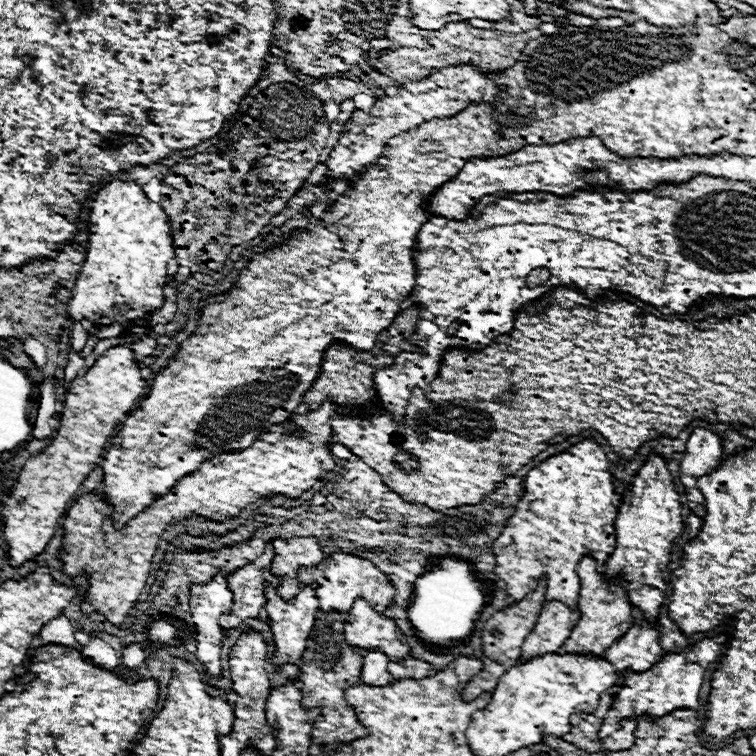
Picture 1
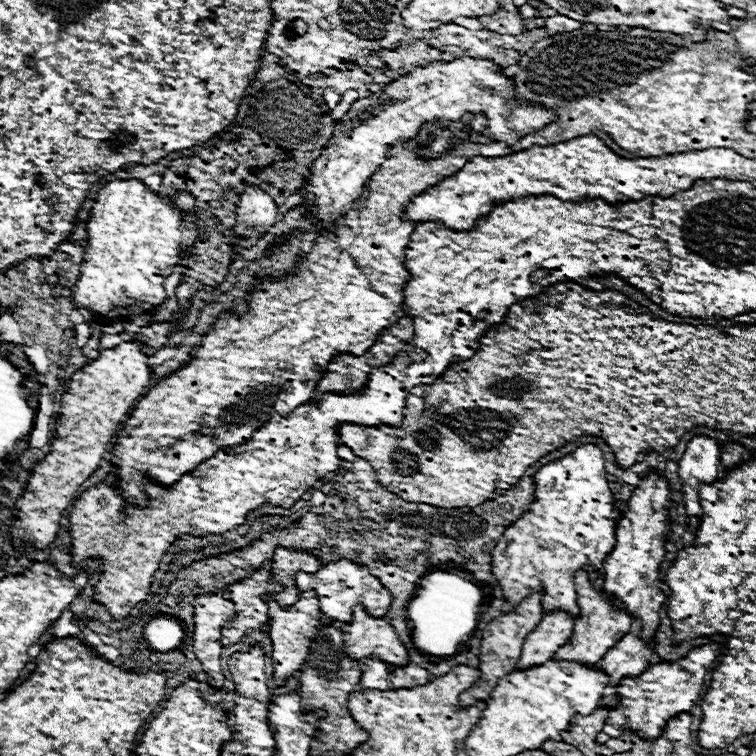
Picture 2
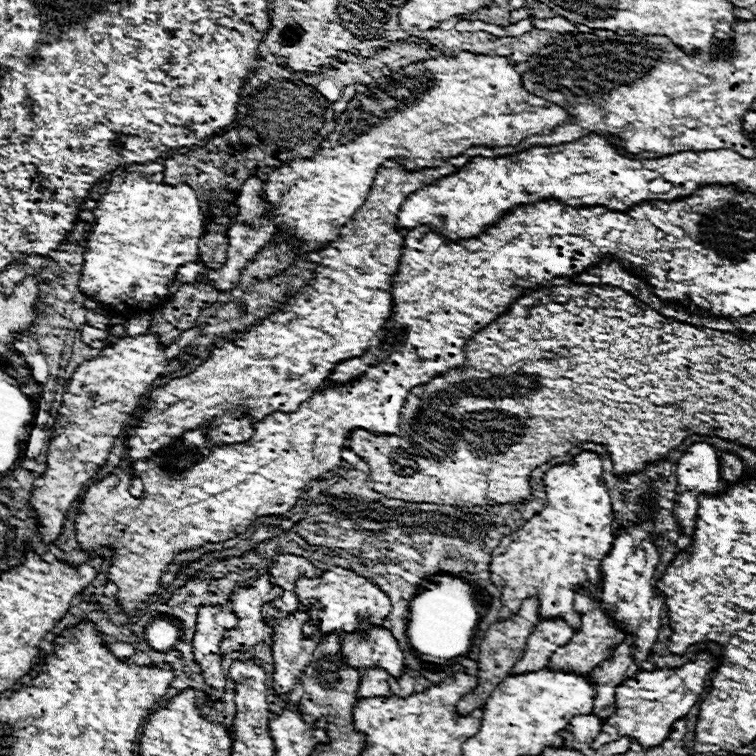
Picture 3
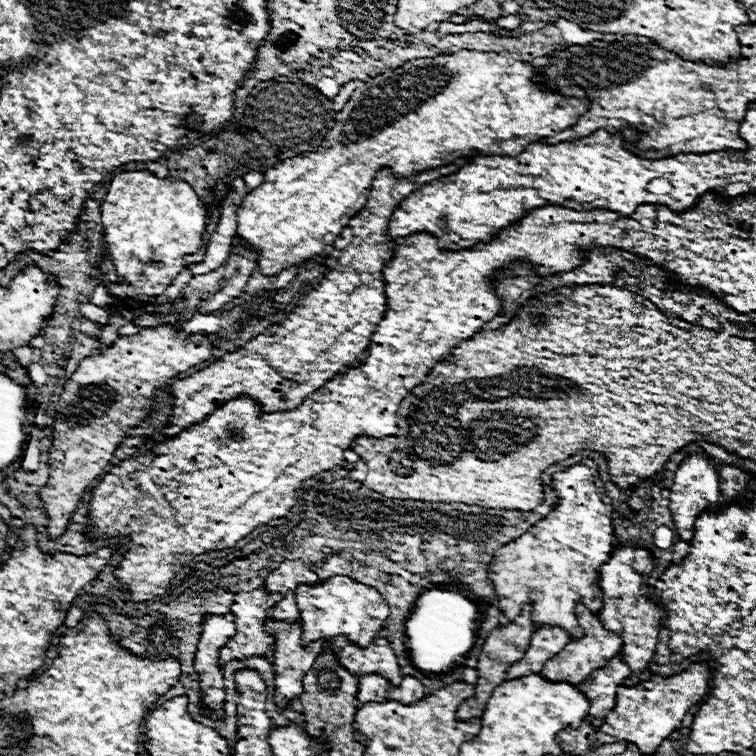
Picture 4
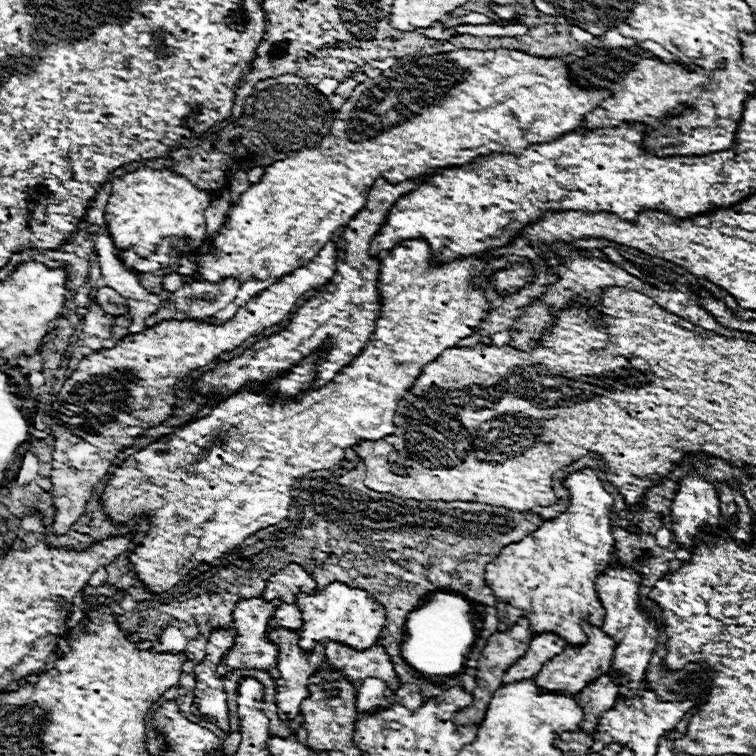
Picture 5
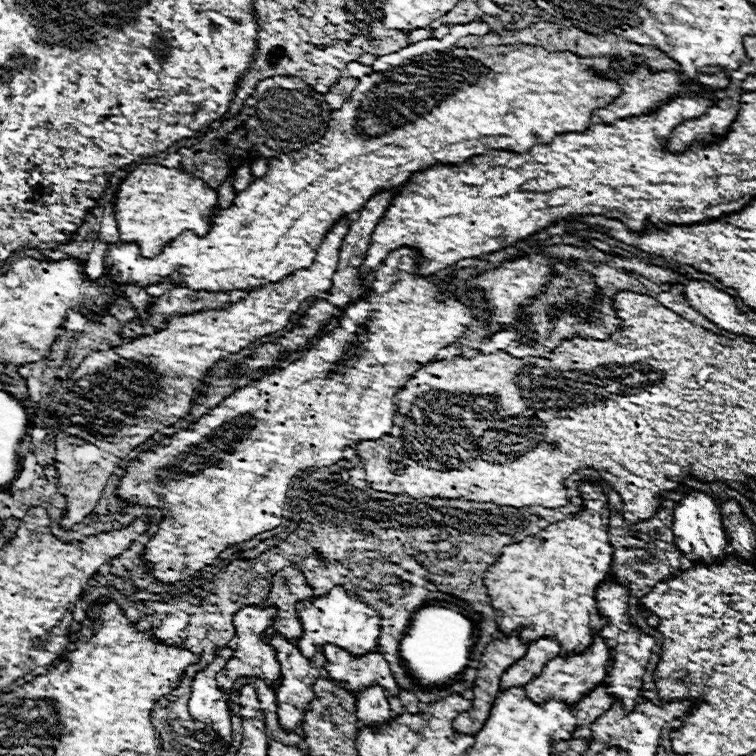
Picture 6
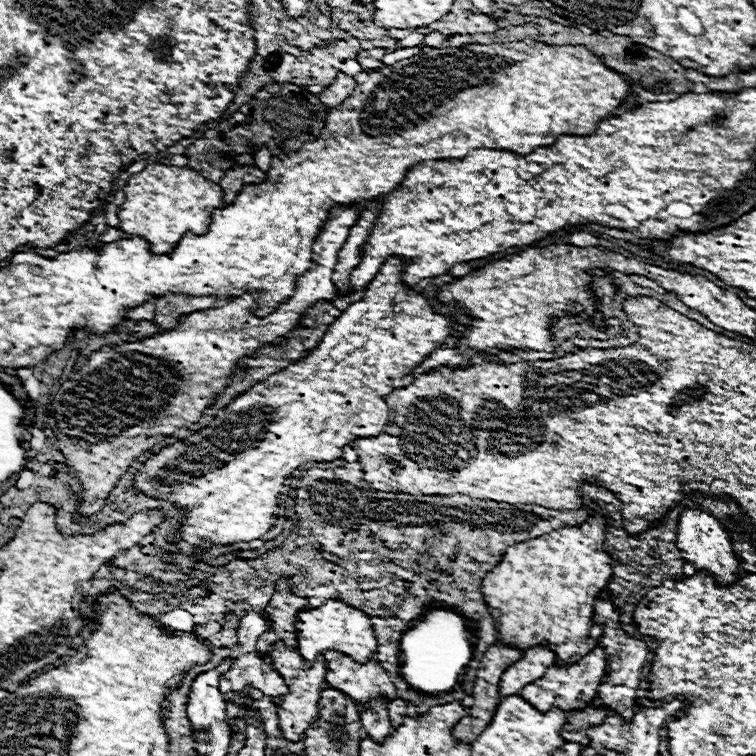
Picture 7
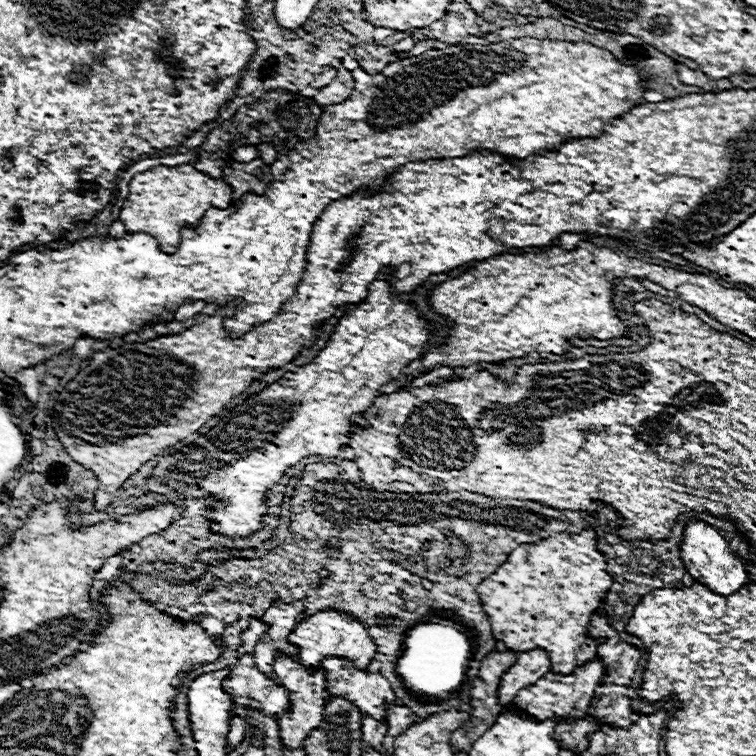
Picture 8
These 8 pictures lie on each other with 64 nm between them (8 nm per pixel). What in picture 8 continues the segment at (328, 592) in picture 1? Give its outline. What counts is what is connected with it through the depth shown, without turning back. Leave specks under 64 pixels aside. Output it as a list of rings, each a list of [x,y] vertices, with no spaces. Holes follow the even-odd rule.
[[[328,608],[328,610],[302,618],[296,624],[294,632],[290,634],[290,642],[298,646],[298,660],[308,670],[316,670],[318,668],[316,662],[322,662],[326,656],[342,656],[342,658],[352,660],[356,668],[366,668],[376,654],[376,644],[370,638],[364,624],[360,620],[348,616],[346,612],[338,612],[334,608]]]

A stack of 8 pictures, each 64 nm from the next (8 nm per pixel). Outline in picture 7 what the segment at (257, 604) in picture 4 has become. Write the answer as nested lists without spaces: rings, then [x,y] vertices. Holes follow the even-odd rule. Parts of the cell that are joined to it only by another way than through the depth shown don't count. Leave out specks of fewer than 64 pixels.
[[[246,612],[246,616],[242,618],[240,626],[238,626],[238,640],[242,644],[242,638],[244,640],[254,640],[254,646],[256,646],[256,638],[266,632],[270,628],[270,620],[264,616],[264,614],[258,614],[258,612]]]

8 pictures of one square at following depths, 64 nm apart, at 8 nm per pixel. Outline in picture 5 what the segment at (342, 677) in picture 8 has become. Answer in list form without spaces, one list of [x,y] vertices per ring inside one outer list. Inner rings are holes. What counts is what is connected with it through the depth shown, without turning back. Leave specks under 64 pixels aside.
[[[328,642],[326,660],[332,668],[346,672],[352,682],[362,682],[366,676],[378,676],[380,680],[386,680],[390,690],[398,690],[398,686],[402,684],[386,648],[380,642],[364,652],[340,642]]]

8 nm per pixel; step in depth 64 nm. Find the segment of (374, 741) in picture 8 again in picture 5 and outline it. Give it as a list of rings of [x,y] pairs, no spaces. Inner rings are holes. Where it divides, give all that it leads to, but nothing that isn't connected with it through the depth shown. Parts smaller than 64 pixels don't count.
[[[366,678],[364,682],[358,684],[358,696],[356,696],[356,708],[358,712],[370,712],[374,706],[390,706],[386,692],[388,686],[386,682],[378,678]]]

